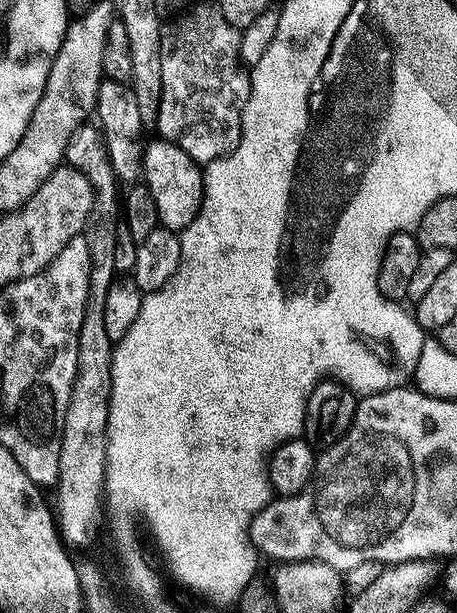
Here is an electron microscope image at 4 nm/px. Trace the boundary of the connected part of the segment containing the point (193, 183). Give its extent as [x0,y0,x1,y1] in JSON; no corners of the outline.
[142,140,203,232]

